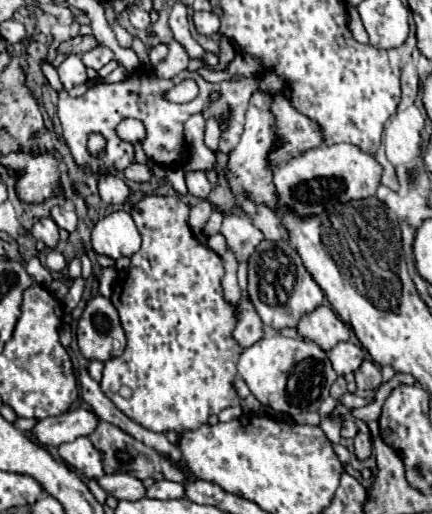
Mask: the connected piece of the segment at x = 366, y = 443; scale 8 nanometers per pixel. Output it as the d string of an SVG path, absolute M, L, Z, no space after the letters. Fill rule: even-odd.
M358 433L354 437L354 447L356 447L356 457L360 461L368 459L372 455L372 439L370 439L370 433Z

